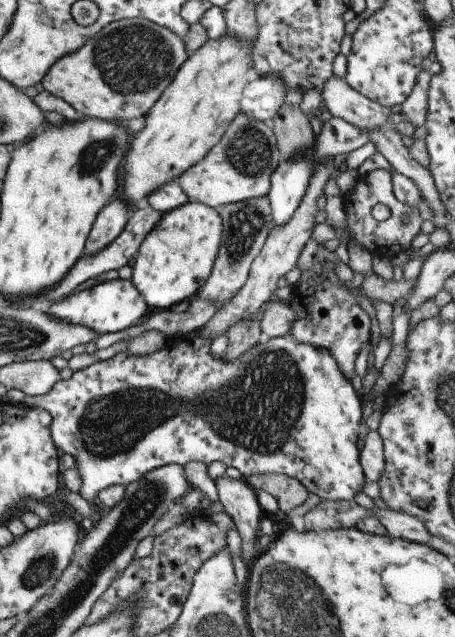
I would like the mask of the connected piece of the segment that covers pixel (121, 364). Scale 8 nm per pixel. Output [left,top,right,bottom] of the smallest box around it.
[20,330,364,504]

